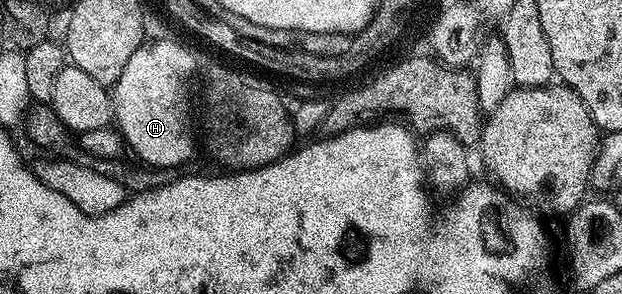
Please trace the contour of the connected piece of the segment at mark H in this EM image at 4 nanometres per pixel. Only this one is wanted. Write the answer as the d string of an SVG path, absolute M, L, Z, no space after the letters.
M169 39L150 40L129 57L124 72L112 86L114 122L126 146L131 147L142 164L177 169L190 159L193 137L189 123L189 85L196 67L194 55L185 46Z

